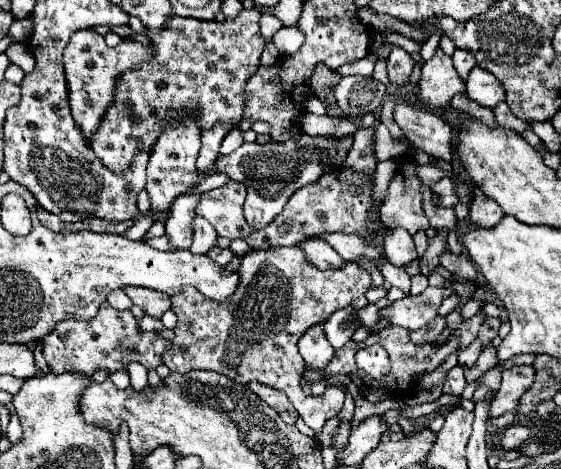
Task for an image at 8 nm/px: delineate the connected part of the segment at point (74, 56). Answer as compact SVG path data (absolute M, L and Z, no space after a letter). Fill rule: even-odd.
M80 29L70 38L64 49L64 69L70 93L70 109L74 121L82 127L88 139L92 137L92 131L98 127L104 111L110 107L114 99L116 77L122 71L132 69L134 65L142 65L150 59L152 59L150 47L130 41L124 41L118 47L108 47L104 43L104 37L98 35L94 29Z

